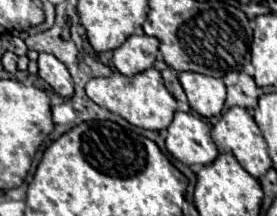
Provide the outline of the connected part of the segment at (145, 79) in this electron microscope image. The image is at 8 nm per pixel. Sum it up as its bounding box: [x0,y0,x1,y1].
[86,68,176,130]

